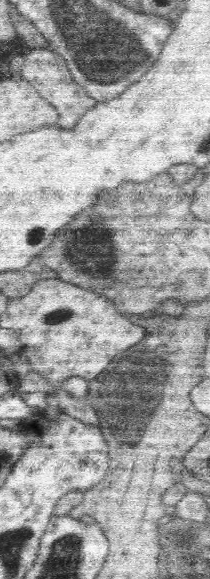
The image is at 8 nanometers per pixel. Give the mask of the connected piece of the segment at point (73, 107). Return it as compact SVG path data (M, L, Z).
M50 46L33 48L33 50L24 54L24 65L20 71L20 76L35 86L35 90L43 98L47 98L51 106L55 106L55 110L59 112L59 126L61 128L73 128L79 122L81 114L85 110L93 108L97 102L93 98L89 98L85 94L85 90L71 78L65 62L66 60L54 50L51 50Z

